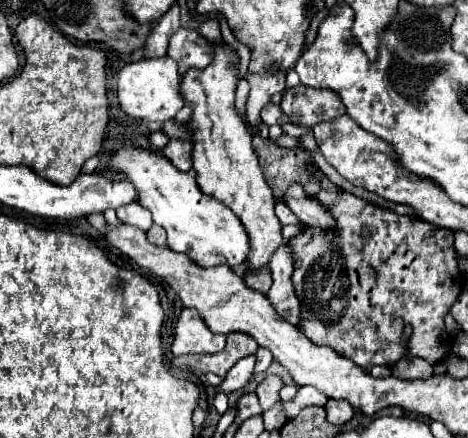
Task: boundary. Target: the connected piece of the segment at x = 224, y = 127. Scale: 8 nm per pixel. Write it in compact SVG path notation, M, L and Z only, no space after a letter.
M214 43L214 51L216 51L216 59L204 71L192 71L192 75L188 75L188 79L182 79L182 97L186 103L194 105L194 115L190 117L192 141L194 141L192 159L194 159L194 169L198 173L196 181L198 181L200 191L218 199L226 207L230 207L234 211L234 215L242 221L242 225L250 237L250 253L246 259L246 267L254 273L254 271L268 267L274 251L284 243L282 225L280 225L278 217L274 215L274 203L276 203L274 193L266 185L260 165L258 165L258 159L256 159L256 153L252 151L252 135L248 135L244 121L234 111L234 89L238 85L238 61L240 61L238 53L230 45L216 45L216 43Z

